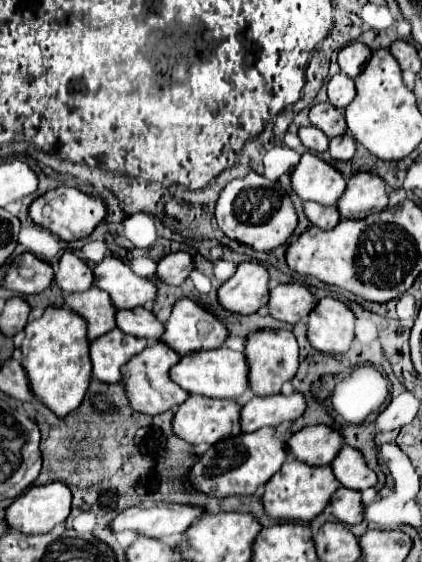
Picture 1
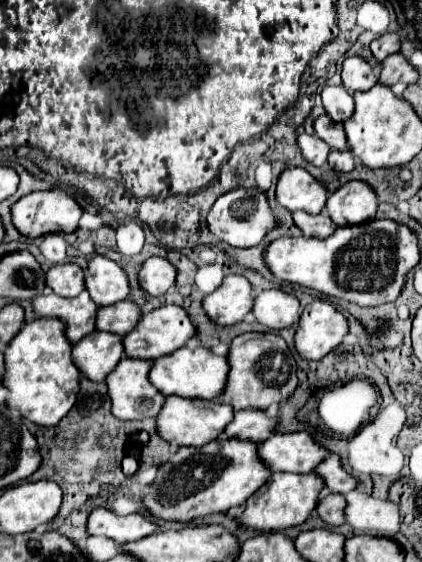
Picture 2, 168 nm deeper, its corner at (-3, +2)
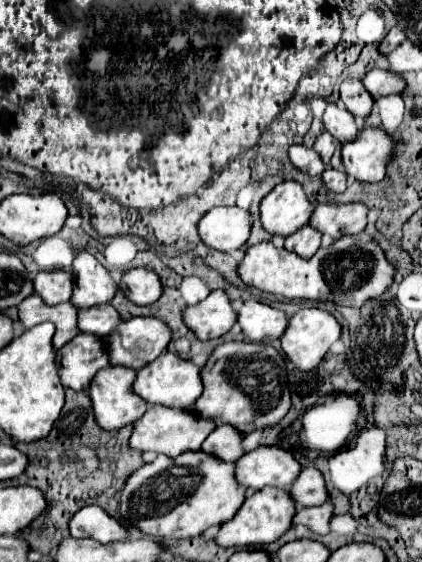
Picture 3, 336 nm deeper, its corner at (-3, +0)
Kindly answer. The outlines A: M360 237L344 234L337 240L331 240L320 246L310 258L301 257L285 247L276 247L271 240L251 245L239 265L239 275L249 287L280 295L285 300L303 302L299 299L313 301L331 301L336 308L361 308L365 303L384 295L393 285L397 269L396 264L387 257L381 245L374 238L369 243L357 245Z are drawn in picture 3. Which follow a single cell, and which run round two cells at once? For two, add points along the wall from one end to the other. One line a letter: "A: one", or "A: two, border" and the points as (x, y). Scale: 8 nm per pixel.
A: one

